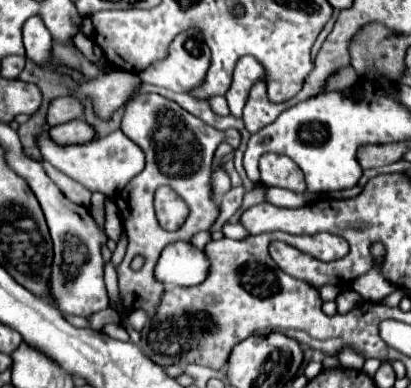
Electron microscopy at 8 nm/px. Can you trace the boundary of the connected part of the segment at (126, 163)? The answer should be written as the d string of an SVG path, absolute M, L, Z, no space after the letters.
M113 131L107 137L99 137L99 139L93 139L91 143L83 143L83 145L57 145L55 141L51 141L51 137L47 133L41 133L35 137L35 143L37 143L41 155L53 167L63 171L71 179L79 181L87 189L101 191L105 195L117 195L127 185L127 181L133 179L137 173L141 173L141 169L145 167L145 157L143 157L141 149L121 131Z

